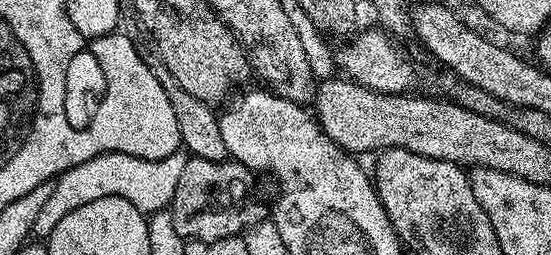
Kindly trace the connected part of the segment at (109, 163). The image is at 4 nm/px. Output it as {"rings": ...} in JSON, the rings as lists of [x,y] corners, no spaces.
{"rings":[[[107,152],[102,155],[96,155],[92,159],[87,159],[86,162],[80,164],[73,164],[67,167],[54,182],[54,193],[50,194],[49,201],[42,206],[41,213],[38,214],[34,220],[32,233],[39,239],[47,239],[50,233],[53,232],[54,227],[66,218],[67,214],[76,210],[79,206],[84,206],[90,198],[108,194],[108,192],[115,192],[117,196],[123,196],[132,205],[136,206],[145,214],[151,214],[160,211],[156,207],[156,200],[144,198],[146,196],[146,188],[140,180],[138,168],[150,164],[150,166],[162,166],[162,159],[144,159],[141,156],[128,155],[125,152]]]}

